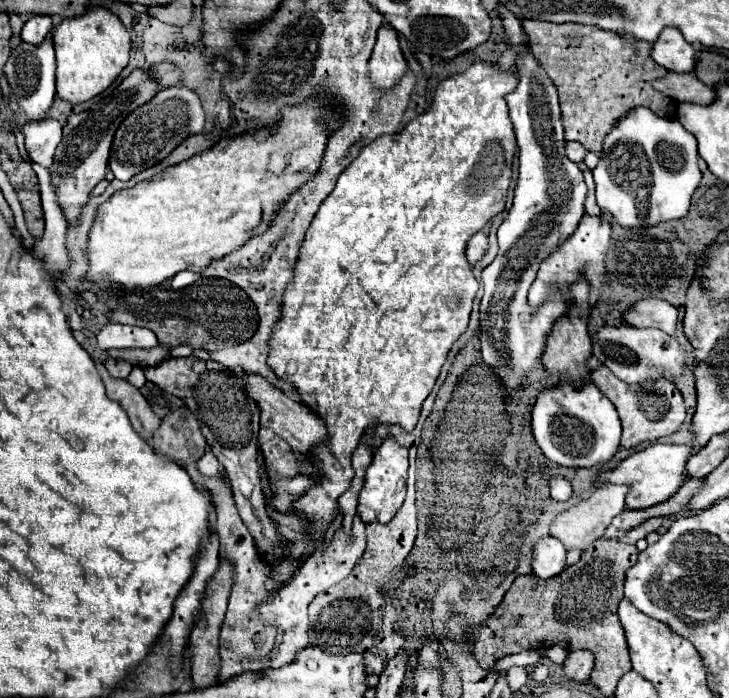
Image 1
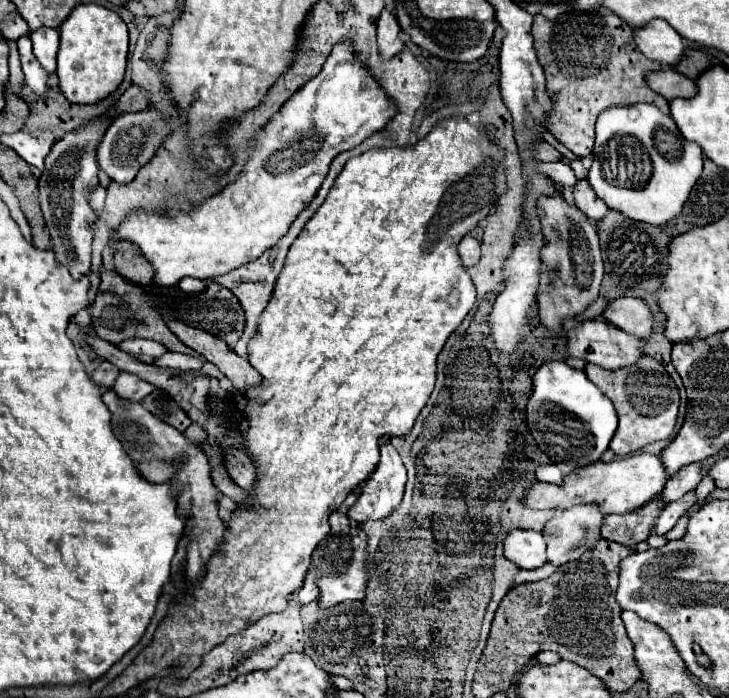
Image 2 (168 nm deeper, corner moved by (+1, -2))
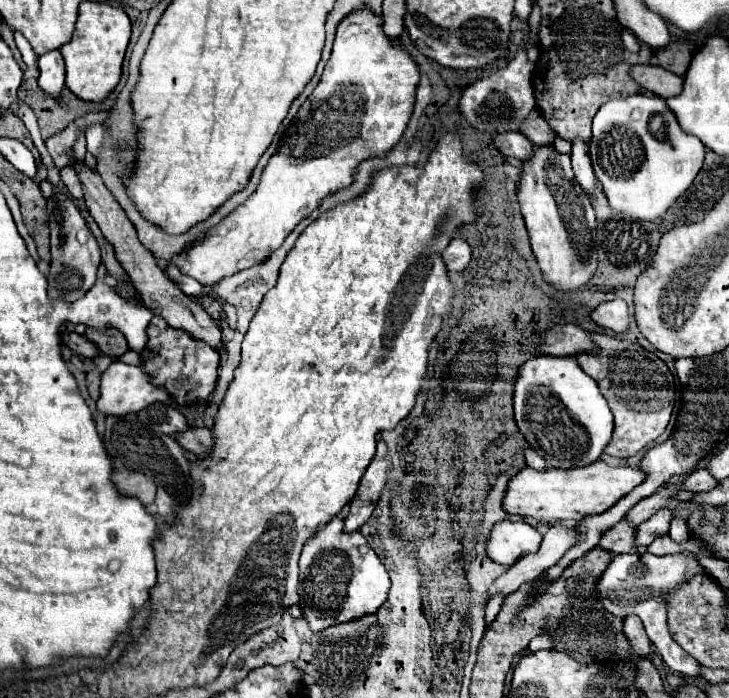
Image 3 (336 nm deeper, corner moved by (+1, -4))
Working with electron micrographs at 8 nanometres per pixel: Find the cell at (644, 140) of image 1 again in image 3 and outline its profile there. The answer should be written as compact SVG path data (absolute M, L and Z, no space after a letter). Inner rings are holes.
M634 94L608 100L596 112L590 158L594 174L614 210L654 220L690 188L704 162L704 144L680 128L664 98Z

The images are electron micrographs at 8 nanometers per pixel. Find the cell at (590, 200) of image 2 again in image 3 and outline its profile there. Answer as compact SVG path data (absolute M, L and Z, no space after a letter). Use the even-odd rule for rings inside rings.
M576 138L574 144L572 144L570 156L572 156L572 168L574 168L574 174L576 174L576 180L586 190L586 194L590 196L596 188L596 176L594 176L590 156L588 156L588 144L582 142L580 138Z

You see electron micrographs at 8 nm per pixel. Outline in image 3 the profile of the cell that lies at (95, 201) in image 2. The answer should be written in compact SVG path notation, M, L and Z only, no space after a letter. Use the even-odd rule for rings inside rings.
M66 166L66 168L60 170L60 180L62 180L62 184L68 188L68 192L70 192L74 198L78 198L80 202L84 202L82 184L80 184L78 174L76 174L76 170L74 170L72 166Z

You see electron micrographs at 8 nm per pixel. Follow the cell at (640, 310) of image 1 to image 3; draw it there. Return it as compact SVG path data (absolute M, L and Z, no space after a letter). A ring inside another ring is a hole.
M616 298L612 302L604 302L600 304L598 308L592 310L590 318L602 326L602 328L608 328L616 334L622 334L626 328L628 328L628 310L626 310L626 302Z

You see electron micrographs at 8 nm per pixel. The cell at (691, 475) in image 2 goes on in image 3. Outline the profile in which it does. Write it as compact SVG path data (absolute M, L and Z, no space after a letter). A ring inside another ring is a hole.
M664 486L660 488L656 494L648 496L646 500L640 500L628 514L626 520L630 520L630 524L638 526L642 522L646 522L650 516L654 516L660 508L666 506L666 502L672 498L672 494L678 492L678 486Z

